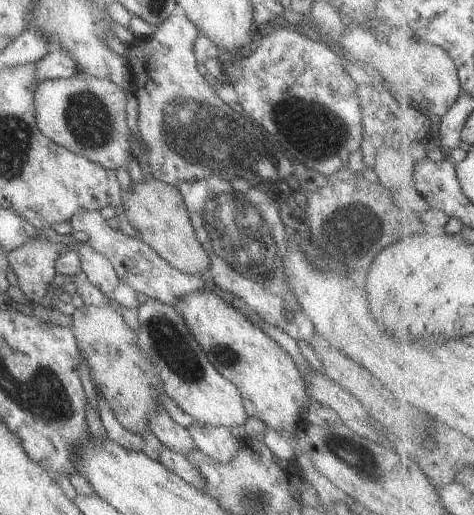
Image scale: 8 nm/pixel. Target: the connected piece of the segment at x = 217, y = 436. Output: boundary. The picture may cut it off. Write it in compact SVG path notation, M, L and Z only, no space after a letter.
M194 422L186 428L193 440L195 449L213 461L227 463L240 448L239 439L234 438L230 428Z

